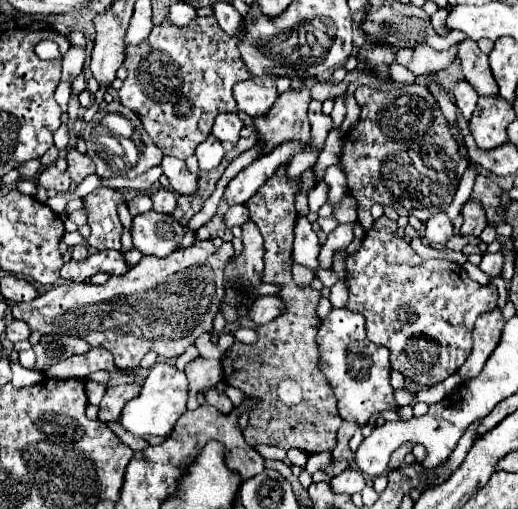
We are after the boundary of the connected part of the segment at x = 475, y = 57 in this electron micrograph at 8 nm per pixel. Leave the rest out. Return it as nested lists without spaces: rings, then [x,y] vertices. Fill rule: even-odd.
[[[463,40],[458,44],[458,58],[462,60],[462,70],[466,82],[474,86],[480,96],[496,96],[498,86],[488,64],[488,56],[478,48],[474,40]]]

